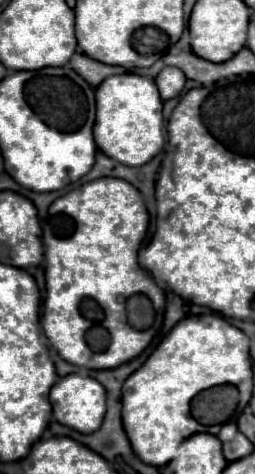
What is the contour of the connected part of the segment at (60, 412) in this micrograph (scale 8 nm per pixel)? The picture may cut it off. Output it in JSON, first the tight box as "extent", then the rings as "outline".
{"extent":[50,375,106,433],"outline":[[[66,375],[50,389],[54,419],[80,433],[94,433],[106,413],[106,389],[92,377]]]}

